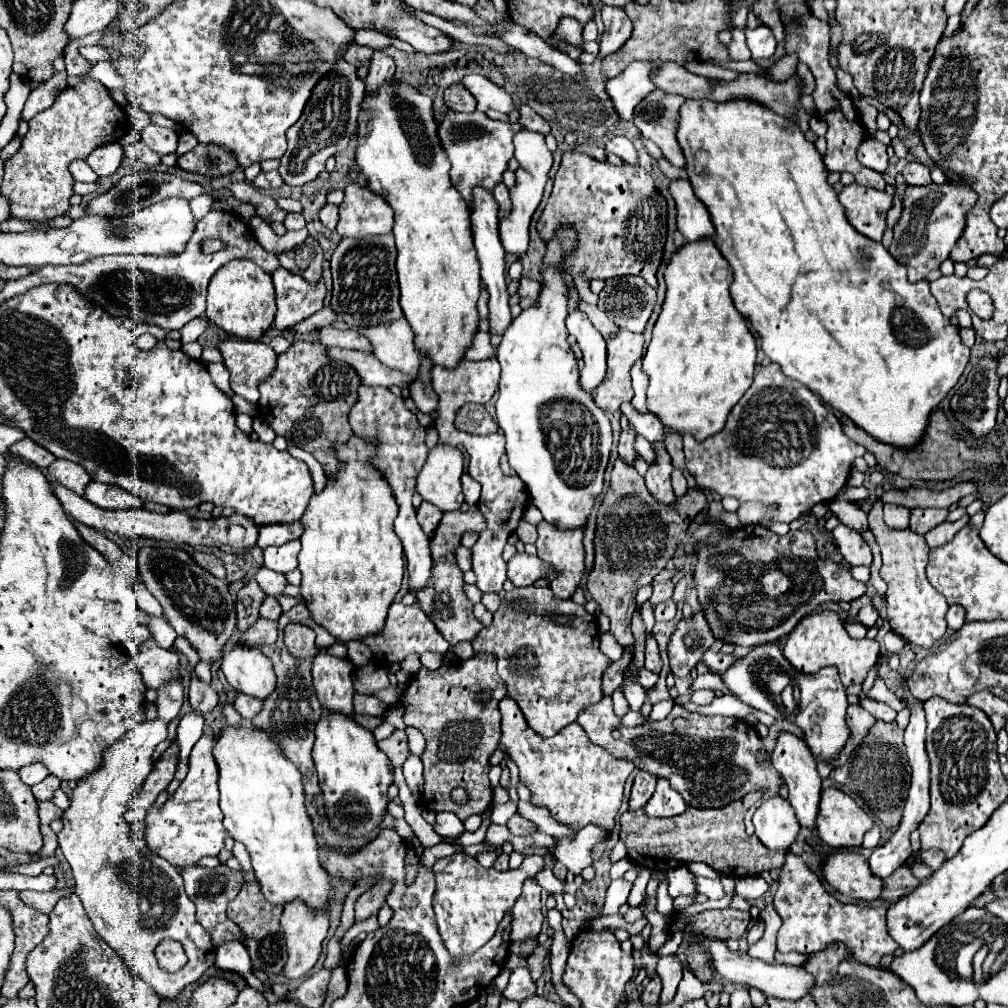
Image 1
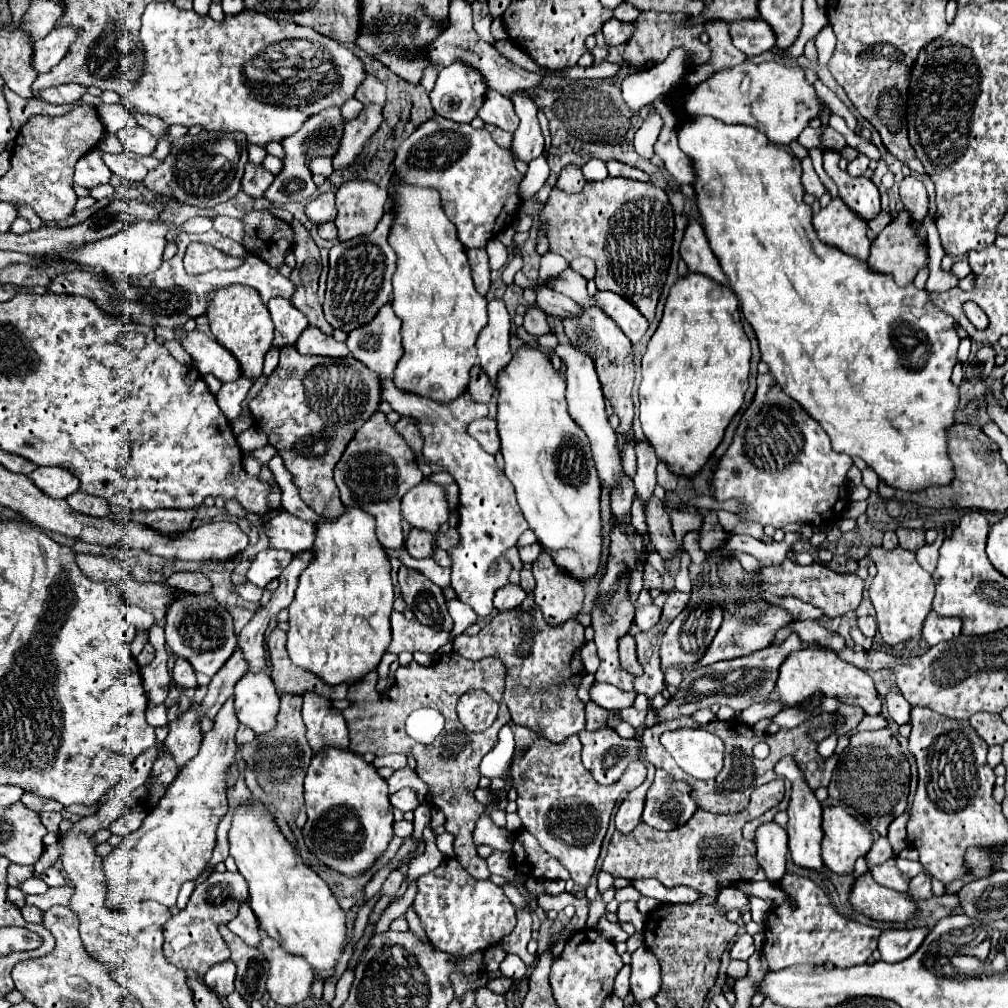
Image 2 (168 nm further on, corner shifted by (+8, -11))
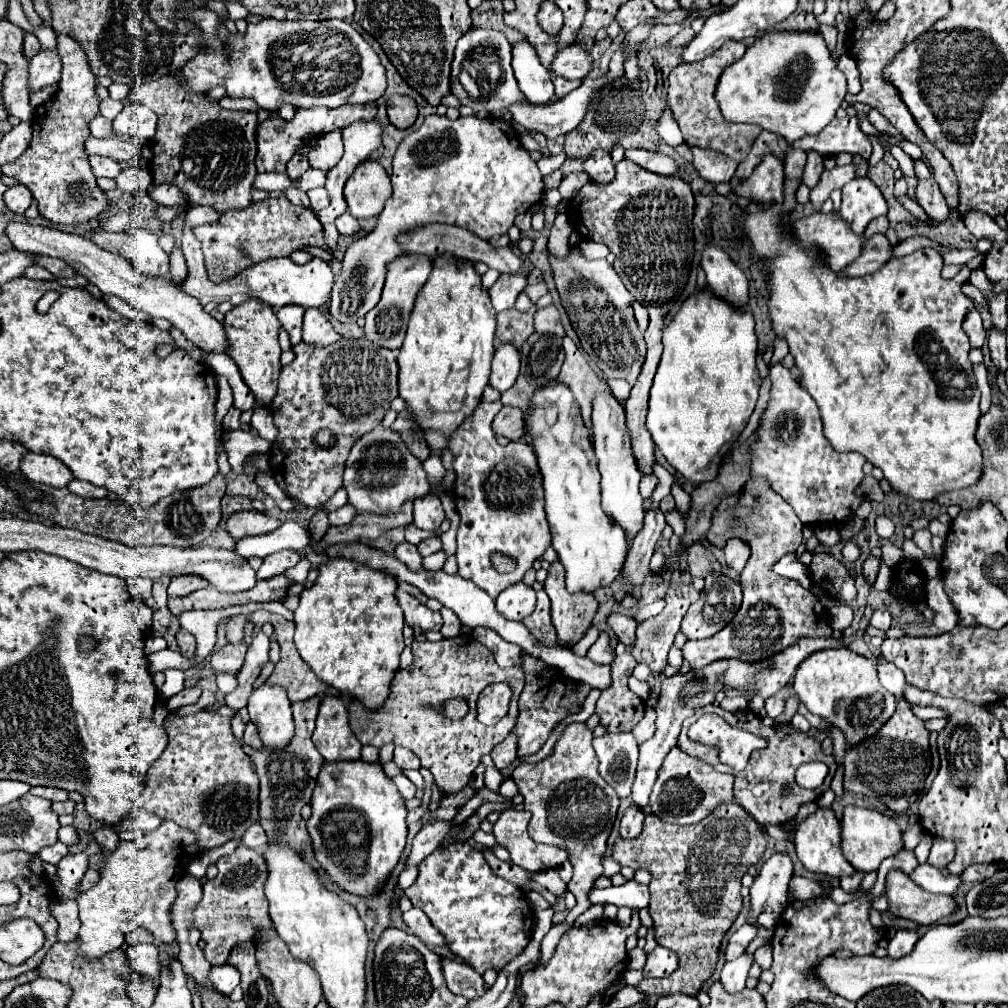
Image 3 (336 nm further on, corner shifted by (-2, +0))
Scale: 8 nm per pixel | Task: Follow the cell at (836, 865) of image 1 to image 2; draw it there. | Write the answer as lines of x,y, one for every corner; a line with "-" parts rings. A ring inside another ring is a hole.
868,871
854,881
848,897
858,913
876,921
908,921
916,911
906,893
878,885

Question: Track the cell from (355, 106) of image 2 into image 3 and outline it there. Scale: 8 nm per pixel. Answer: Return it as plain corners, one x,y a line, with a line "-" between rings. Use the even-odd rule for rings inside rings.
296,154
290,162
288,162
288,168
286,168
286,174
290,176
290,180
292,182
298,182
300,180
300,176
306,172
310,168
310,164
308,164
308,158
304,158
304,156
300,156
300,154

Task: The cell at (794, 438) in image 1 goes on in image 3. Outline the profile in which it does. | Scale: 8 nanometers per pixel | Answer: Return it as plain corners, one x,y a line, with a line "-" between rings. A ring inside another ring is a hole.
776,364
770,368
770,378
772,390
760,422
760,440
752,446
752,476
766,476
772,490
778,492
808,526
824,522
838,524
850,518
862,504
856,488
864,478
862,464
866,458
862,454
834,452
822,432
816,402
804,392
790,370

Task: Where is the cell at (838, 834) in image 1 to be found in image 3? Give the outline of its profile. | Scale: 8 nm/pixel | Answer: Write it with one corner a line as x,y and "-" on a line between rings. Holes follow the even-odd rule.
846,806
842,816
842,852
846,860
860,872
872,872
878,870
880,862
884,858
890,858
902,850
902,830
900,826
886,814
880,814
876,810
858,808
858,806

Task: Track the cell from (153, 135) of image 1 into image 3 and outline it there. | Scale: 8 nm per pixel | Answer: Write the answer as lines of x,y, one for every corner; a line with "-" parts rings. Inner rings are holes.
126,102
122,112
114,118
112,126
124,138
130,138
130,136
152,138
156,134
156,120
158,118
150,108

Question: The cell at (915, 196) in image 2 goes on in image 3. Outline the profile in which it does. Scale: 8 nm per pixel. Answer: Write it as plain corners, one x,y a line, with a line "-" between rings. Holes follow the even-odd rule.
920,180
918,188
916,188
916,198
934,222
944,222
948,218
950,208
934,180

